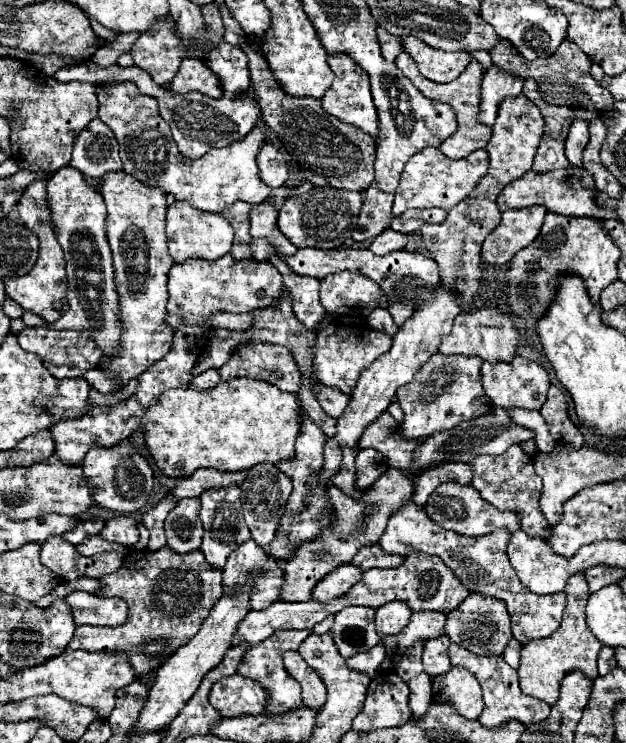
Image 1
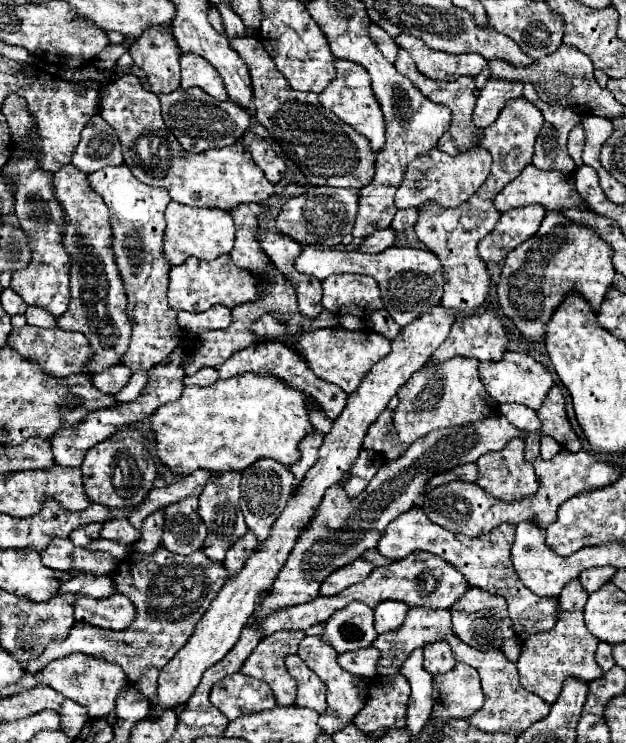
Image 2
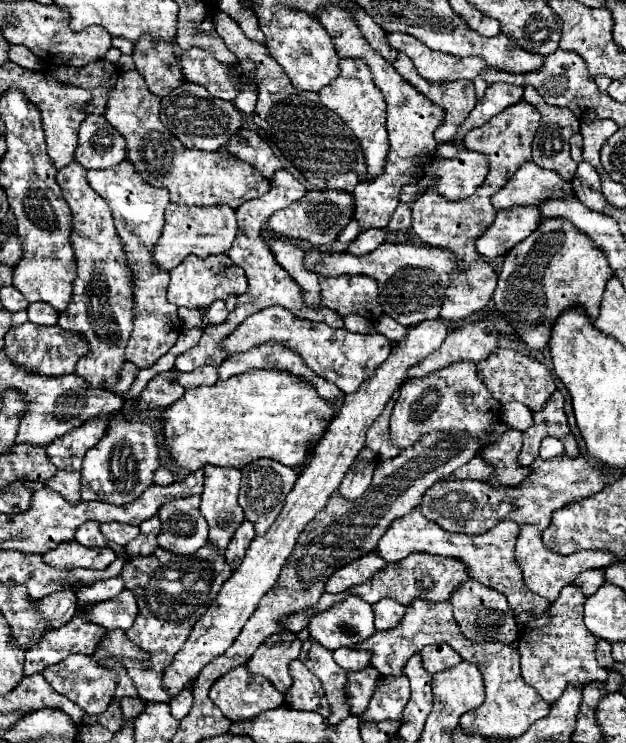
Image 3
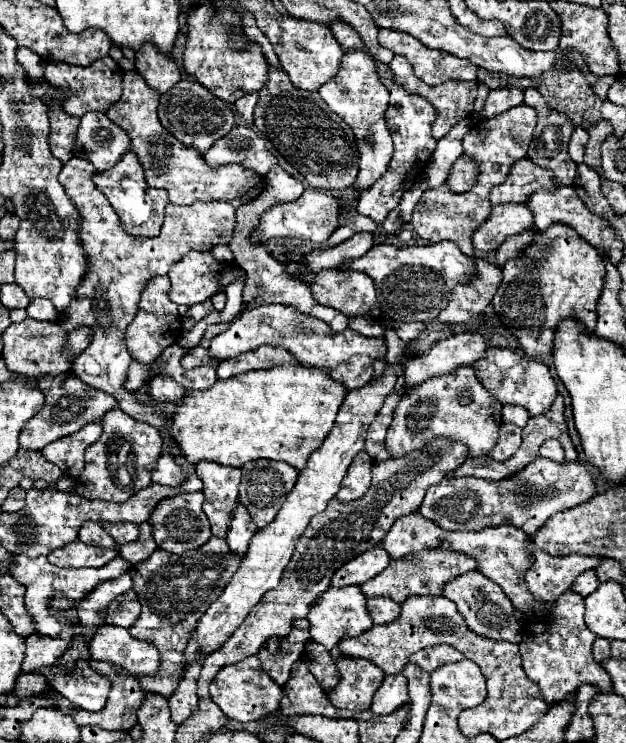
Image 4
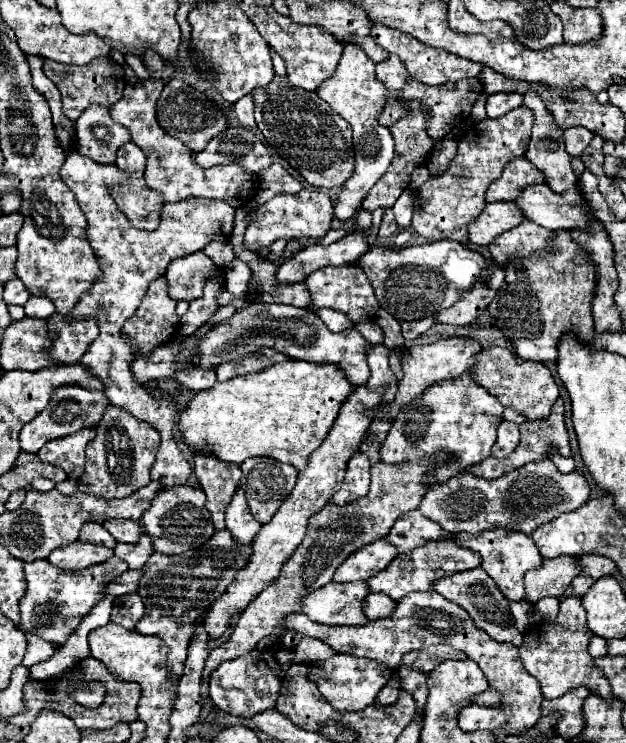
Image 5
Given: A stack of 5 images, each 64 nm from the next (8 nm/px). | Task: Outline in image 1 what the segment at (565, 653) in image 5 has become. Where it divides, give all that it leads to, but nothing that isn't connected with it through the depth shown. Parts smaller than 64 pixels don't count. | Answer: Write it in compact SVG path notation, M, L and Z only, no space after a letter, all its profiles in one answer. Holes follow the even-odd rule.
M576 572L576 576L572 576L564 588L568 602L566 602L566 610L564 610L564 618L560 622L560 628L550 636L550 638L540 638L540 640L532 640L530 644L526 644L522 648L522 658L520 658L520 688L524 694L534 696L546 704L554 704L558 700L558 692L560 692L560 680L572 672L572 670L580 670L584 672L588 678L596 678L596 656L602 648L600 640L590 632L588 624L586 624L586 602L590 596L588 584L584 580L584 572Z

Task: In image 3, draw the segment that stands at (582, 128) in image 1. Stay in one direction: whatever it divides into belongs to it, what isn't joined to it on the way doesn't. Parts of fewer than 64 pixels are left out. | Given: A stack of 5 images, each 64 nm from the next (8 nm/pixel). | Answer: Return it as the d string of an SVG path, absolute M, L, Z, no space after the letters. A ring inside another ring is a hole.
M576 132L570 138L570 152L572 152L574 162L582 162L582 134L580 132Z

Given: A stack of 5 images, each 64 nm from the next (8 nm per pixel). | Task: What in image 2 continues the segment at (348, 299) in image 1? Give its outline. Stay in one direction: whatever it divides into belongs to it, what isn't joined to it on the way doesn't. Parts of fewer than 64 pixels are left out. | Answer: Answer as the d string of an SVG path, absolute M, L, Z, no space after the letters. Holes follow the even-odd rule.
M336 274L322 280L322 304L326 310L342 316L352 314L368 320L376 308L382 308L382 296L376 280L358 274Z

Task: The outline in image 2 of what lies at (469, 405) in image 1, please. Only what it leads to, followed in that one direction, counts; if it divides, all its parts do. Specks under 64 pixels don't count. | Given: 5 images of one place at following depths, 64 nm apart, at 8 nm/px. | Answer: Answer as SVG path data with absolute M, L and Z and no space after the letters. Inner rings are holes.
M456 356L446 360L444 364L432 364L418 370L400 390L398 398L400 404L394 412L394 426L398 438L406 444L422 438L424 434L448 428L448 426L462 426L464 422L480 420L486 416L498 414L498 404L492 400L478 378L478 360Z

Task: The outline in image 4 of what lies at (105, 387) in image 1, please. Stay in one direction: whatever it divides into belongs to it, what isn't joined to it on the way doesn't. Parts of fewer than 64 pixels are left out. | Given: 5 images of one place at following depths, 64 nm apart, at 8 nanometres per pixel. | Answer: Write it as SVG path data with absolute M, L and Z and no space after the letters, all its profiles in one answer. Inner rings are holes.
M132 360L130 362L130 368L128 368L128 378L126 378L126 388L128 390L132 390L132 392L136 392L144 382L148 382L150 378L148 378L148 370L150 370L152 366L142 366L142 364L138 364L136 360Z

